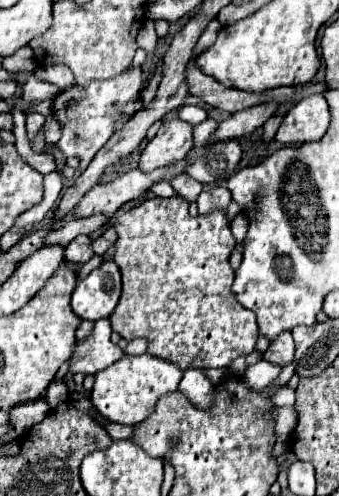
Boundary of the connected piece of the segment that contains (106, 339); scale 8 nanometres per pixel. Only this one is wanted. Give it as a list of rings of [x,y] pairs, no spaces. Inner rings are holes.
[[[100,319],[92,331],[92,335],[76,345],[74,361],[70,371],[72,373],[86,373],[96,375],[98,371],[110,367],[118,359],[122,359],[122,349],[118,345],[112,345],[110,341],[110,319]]]

